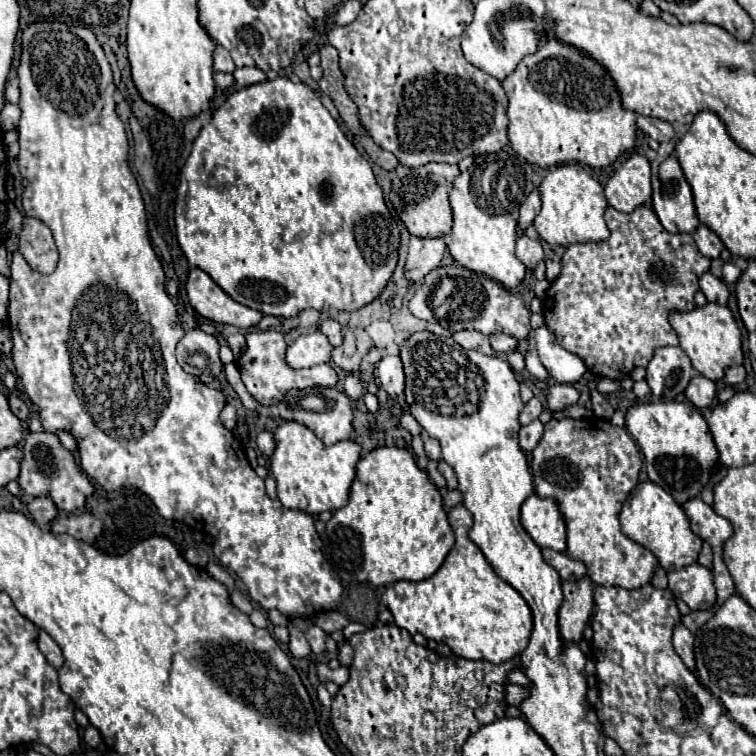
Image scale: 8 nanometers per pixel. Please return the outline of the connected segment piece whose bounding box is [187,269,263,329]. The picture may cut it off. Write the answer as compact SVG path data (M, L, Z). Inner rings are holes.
M191 269L187 279L187 297L191 307L215 323L235 325L239 329L253 327L261 321L261 313L231 299L205 271Z

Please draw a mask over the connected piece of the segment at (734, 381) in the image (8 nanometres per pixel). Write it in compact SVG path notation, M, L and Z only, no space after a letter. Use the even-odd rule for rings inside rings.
M739 365L739 367L729 367L725 371L725 379L723 381L727 385L741 385L745 381L745 377L747 377L747 371L745 371L743 365Z

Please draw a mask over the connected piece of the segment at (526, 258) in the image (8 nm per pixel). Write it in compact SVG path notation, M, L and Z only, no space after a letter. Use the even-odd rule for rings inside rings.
M521 235L517 239L517 247L515 247L515 255L517 259L527 267L527 269L535 269L537 263L543 259L543 247L537 239L531 239L527 235Z

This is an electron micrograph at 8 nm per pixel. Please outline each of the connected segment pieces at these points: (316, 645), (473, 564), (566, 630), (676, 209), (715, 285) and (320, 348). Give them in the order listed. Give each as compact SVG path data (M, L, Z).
M311 625L305 631L305 639L309 641L309 645L311 645L311 649L313 649L315 655L319 655L319 653L325 651L325 637L327 637L325 631L321 627L317 627L317 625Z
M463 505L453 507L453 509L449 509L449 523L455 529L455 545L449 551L441 569L435 575L431 575L429 579L419 581L419 583L397 581L397 583L389 585L387 591L383 593L381 601L391 611L397 627L409 631L411 635L421 633L425 639L433 639L437 643L447 643L451 647L453 655L457 655L461 659L489 661L495 665L511 661L513 657L521 655L529 643L529 635L531 635L531 627L533 627L531 609L525 603L525 599L511 585L507 585L503 579L497 577L497 573L491 569L491 565L487 563L487 559L483 557L479 547L467 537L469 529L473 527L471 513Z
M589 577L563 581L563 605L559 609L559 631L565 641L579 643L593 613L593 585Z
M669 155L659 165L661 193L653 193L653 209L661 225L669 233L693 233L699 219L693 205L691 187L685 181L681 165L675 155Z
M705 273L699 279L699 287L701 287L701 291L703 291L703 295L707 297L709 303L719 303L719 305L727 305L729 303L729 289L727 289L727 285L721 279L717 279L715 275Z
M313 331L307 335L301 335L293 345L287 347L285 363L291 369L303 369L313 367L319 363L329 363L331 359L331 345L327 337L321 331Z

